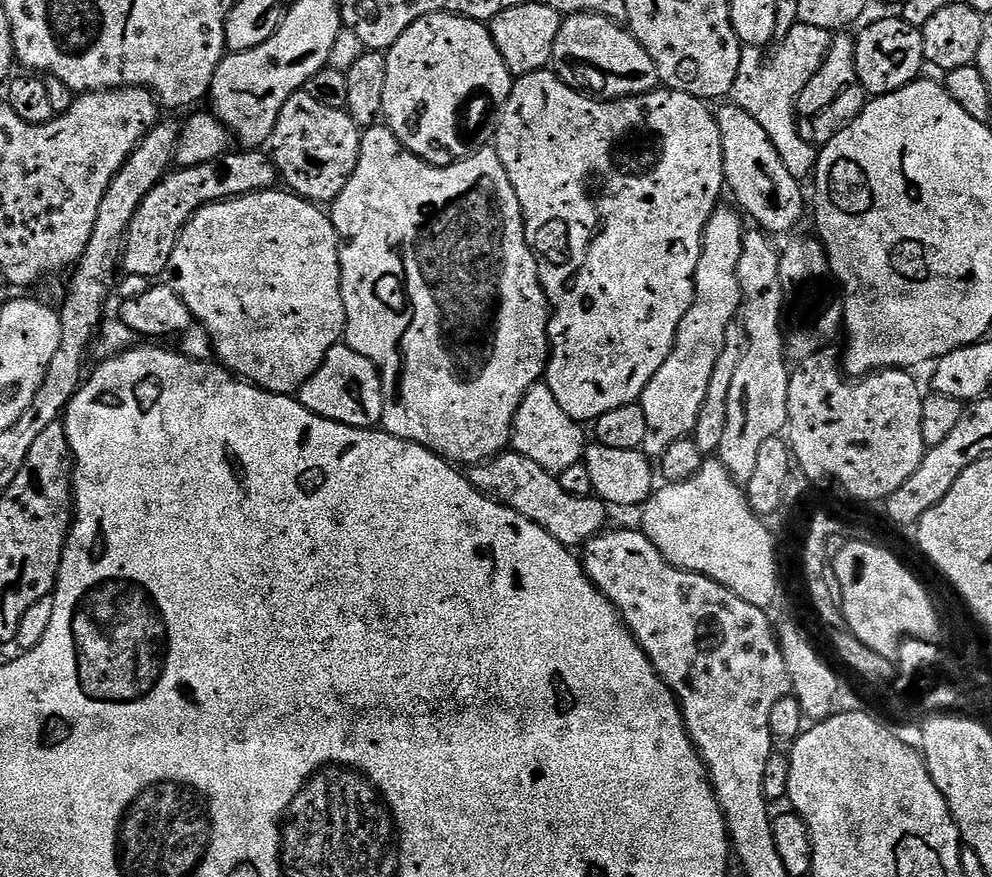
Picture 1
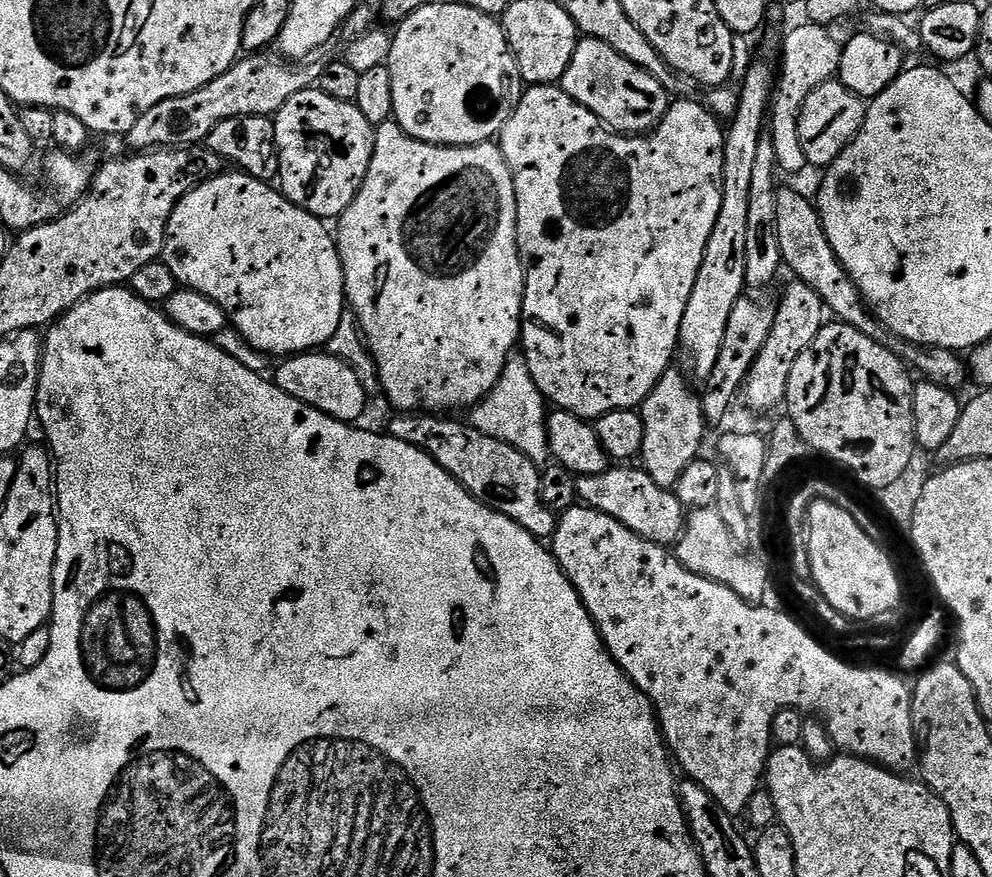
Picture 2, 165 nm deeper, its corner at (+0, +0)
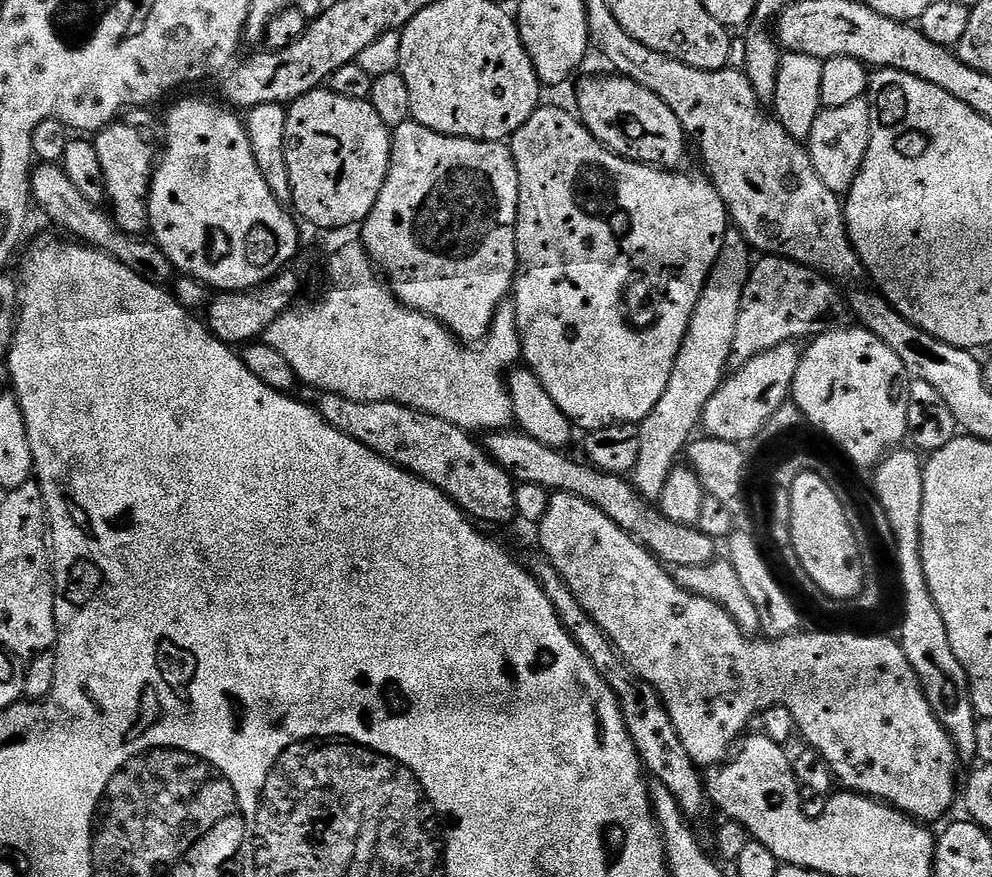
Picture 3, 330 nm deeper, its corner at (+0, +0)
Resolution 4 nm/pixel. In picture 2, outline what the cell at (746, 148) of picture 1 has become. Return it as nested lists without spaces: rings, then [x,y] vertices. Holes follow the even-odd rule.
[[[784,187],[777,191],[776,201],[778,202],[778,246],[783,267],[789,268],[796,275],[793,277],[799,283],[813,288],[822,298],[825,309],[831,315],[833,312],[836,315],[833,317],[839,323],[849,324],[862,330],[862,334],[866,334],[866,338],[874,338],[874,342],[878,342],[899,356],[909,369],[917,368],[923,379],[934,382],[943,388],[960,390],[964,379],[966,381],[969,379],[970,373],[965,361],[957,353],[934,346],[907,344],[904,340],[898,339],[889,328],[884,327],[872,315],[863,294],[860,293],[858,286],[842,266],[838,254],[834,254],[834,250],[830,246],[830,238],[826,238],[826,230],[822,226],[820,213],[815,203],[809,197],[807,200],[802,193]]]

